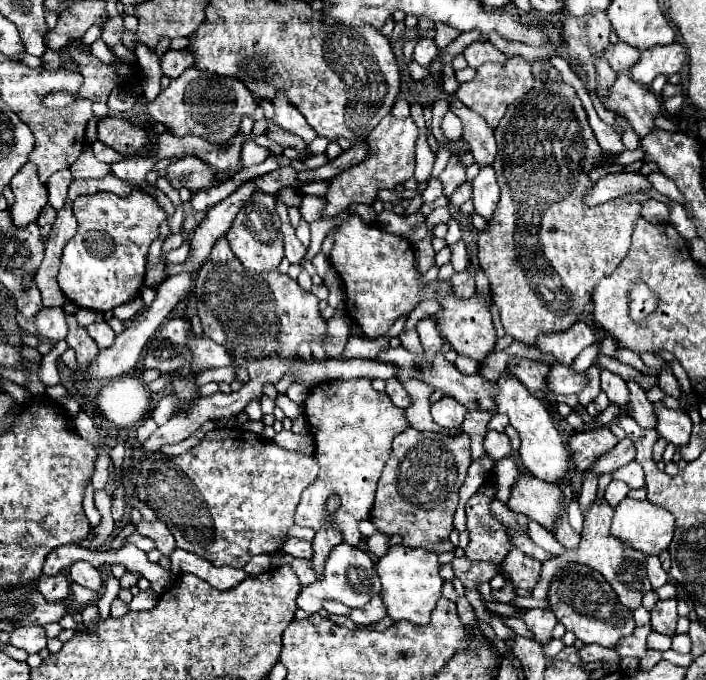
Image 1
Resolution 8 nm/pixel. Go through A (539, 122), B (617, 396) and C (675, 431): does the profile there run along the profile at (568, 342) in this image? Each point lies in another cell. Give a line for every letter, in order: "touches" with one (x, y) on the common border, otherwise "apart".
A: touches (556, 332)
B: apart
C: apart

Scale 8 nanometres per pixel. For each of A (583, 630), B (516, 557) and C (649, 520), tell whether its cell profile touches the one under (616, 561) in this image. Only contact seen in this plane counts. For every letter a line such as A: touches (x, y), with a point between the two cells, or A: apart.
A: touches (599, 572)
B: touches (538, 580)
C: touches (621, 539)

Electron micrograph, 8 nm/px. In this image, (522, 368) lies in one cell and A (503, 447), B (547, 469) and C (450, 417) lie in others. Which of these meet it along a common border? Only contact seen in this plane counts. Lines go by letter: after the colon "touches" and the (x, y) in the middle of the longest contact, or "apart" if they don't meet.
A: apart
B: touches (521, 383)
C: apart

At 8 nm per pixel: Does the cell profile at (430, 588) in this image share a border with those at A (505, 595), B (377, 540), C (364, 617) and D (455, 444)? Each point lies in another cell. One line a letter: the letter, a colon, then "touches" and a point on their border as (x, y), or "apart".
A: apart
B: touches (384, 554)
C: touches (383, 604)
D: touches (420, 546)

